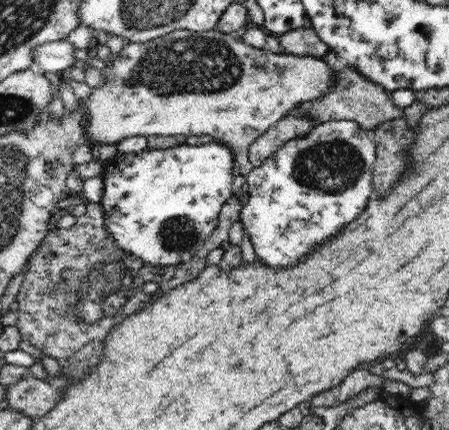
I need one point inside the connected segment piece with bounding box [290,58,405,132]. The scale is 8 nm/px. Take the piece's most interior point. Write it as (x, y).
(353, 97)

